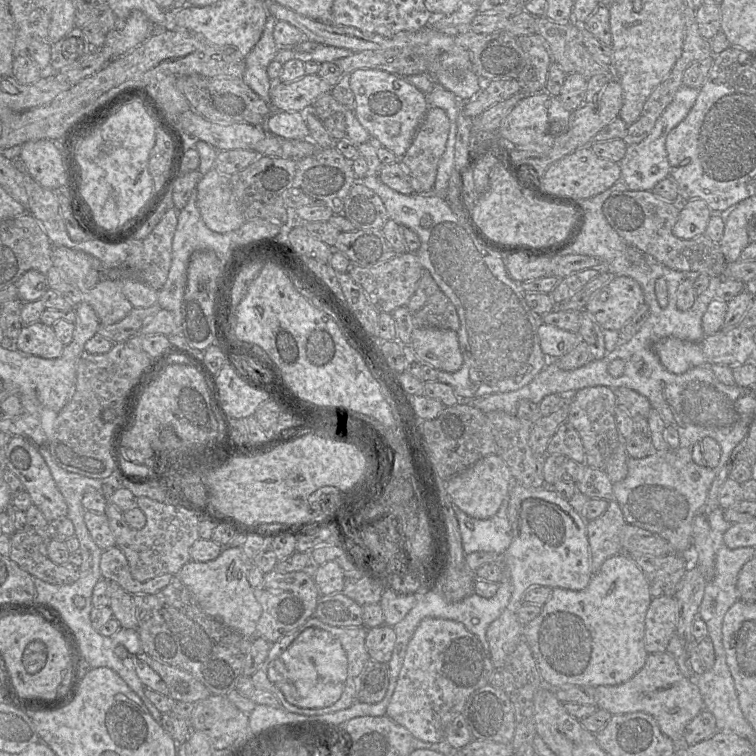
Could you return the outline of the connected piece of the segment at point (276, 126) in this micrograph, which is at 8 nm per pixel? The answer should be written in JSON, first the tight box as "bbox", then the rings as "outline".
{"bbox":[263,111,309,140],"outline":[[[272,111],[263,127],[269,133],[288,140],[309,139],[309,129],[300,112]]]}

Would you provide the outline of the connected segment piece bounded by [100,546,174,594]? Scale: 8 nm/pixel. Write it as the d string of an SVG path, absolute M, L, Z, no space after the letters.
M117 546L102 551L100 559L102 577L115 582L131 594L154 594L165 588L174 577L171 574L162 574L147 581L138 581L130 572L126 556Z

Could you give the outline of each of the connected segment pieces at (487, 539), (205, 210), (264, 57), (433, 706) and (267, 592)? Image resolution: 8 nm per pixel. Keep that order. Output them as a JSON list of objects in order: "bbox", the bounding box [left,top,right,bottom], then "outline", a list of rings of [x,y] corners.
[{"bbox":[453,496,512,554],"outline":[[[509,496],[498,512],[489,519],[478,520],[466,515],[453,504],[465,554],[493,552],[503,554],[512,541],[511,525],[507,515]]]},{"bbox":[195,168,246,232],"outline":[[[215,168],[202,176],[195,196],[203,222],[214,232],[237,230],[246,221],[232,191],[230,176]]]},{"bbox":[242,16,279,104],"outline":[[[269,16],[261,38],[246,57],[246,68],[242,80],[267,104],[270,103],[272,81],[268,77],[267,67],[275,60],[279,49],[273,38],[275,19]]]},{"bbox":[386,618,496,743],"outline":[[[425,618],[410,638],[386,716],[404,726],[415,738],[436,743],[445,739],[449,723],[462,713],[468,697],[490,683],[496,669],[480,640],[462,623],[444,618]]]},{"bbox":[254,570,320,643],"outline":[[[273,570],[268,572],[262,583],[254,588],[254,594],[262,607],[262,614],[256,627],[257,635],[271,643],[277,642],[313,616],[320,597],[313,577],[300,571],[281,573]]]}]

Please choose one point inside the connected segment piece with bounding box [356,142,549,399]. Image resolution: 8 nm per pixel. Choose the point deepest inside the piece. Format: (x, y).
(498, 335)

